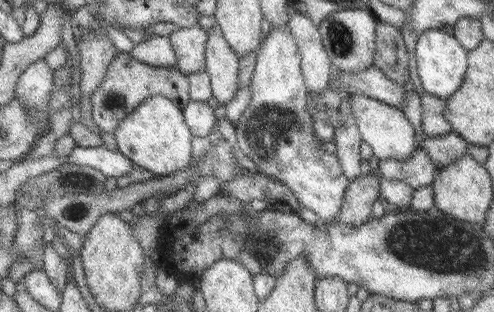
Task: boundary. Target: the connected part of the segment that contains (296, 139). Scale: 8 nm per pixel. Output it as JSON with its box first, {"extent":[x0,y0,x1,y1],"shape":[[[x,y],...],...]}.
{"extent":[234,24,348,223],"shape":[[[288,24],[269,29],[257,48],[252,78],[249,82],[250,98],[240,118],[234,124],[236,147],[240,153],[250,160],[257,173],[272,180],[278,180],[294,194],[301,209],[311,210],[318,217],[318,222],[330,223],[338,215],[343,206],[343,197],[348,180],[341,174],[337,159],[333,154],[324,152],[322,140],[314,136],[313,119],[306,110],[308,92],[303,84],[300,72],[299,54],[294,37]]]}

